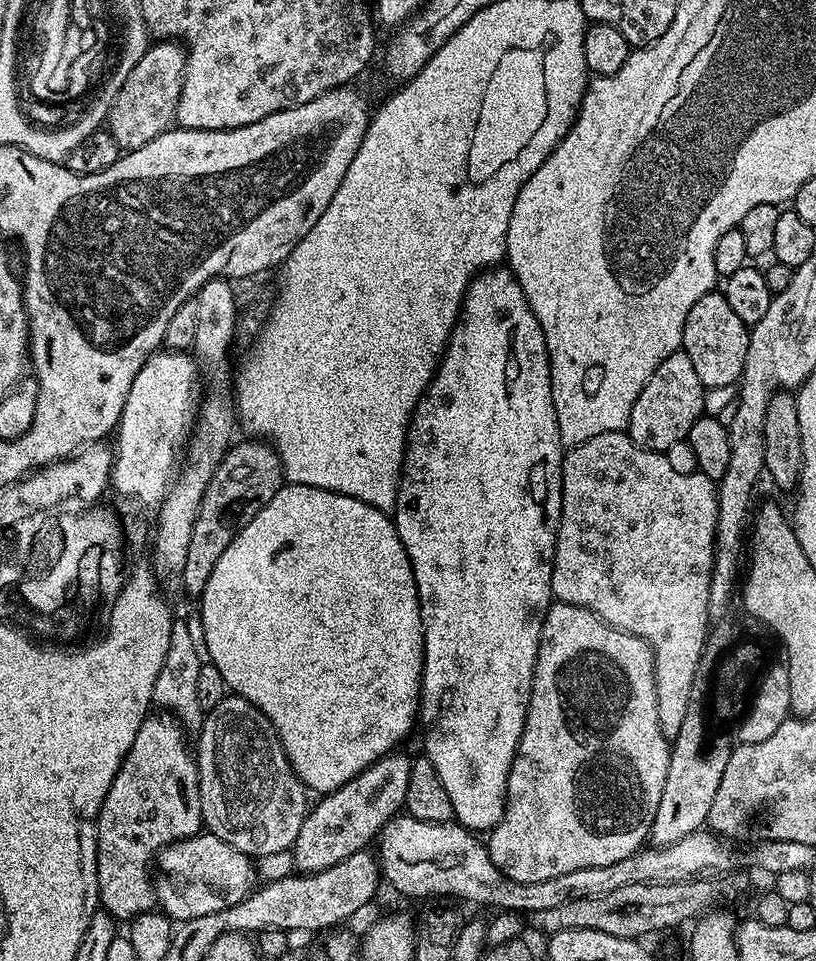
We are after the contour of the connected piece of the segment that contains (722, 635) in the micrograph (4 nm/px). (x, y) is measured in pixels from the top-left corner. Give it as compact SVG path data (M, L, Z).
M721 619L711 625L707 640L704 641L704 653L698 662L694 686L690 686L690 703L686 706L686 718L671 741L670 766L666 774L666 786L662 786L662 798L658 798L658 810L652 819L650 840L653 845L673 844L686 834L701 831L708 823L710 802L718 792L718 782L726 774L726 762L730 762L733 741L716 740L713 744L704 741L705 700L710 692L710 681L716 671L722 653L733 643L731 619Z

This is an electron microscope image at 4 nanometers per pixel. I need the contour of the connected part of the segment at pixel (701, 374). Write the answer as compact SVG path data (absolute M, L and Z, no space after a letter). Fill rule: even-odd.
M723 291L707 292L694 302L684 323L682 350L690 362L694 362L694 374L698 374L698 382L702 382L705 389L730 386L743 377L749 331L749 325L744 324L734 310L730 310L730 302L726 302Z

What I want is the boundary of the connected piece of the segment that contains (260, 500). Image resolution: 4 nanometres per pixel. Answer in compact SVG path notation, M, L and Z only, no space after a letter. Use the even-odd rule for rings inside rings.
M244 438L241 444L236 442L229 447L206 486L206 494L202 494L198 518L194 518L194 534L190 534L190 550L186 550L182 583L192 598L200 597L206 590L206 582L210 582L210 574L214 574L214 566L218 566L218 558L222 558L226 546L234 542L240 529L250 523L254 514L258 514L285 483L280 453L271 443Z

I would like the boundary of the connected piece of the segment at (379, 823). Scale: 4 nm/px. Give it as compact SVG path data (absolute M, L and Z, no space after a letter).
M400 750L393 751L381 760L375 760L350 782L333 792L321 795L311 805L307 818L298 830L294 845L295 867L301 873L321 872L350 854L367 849L377 839L382 827L404 808L406 786L410 782L412 760L404 757Z

